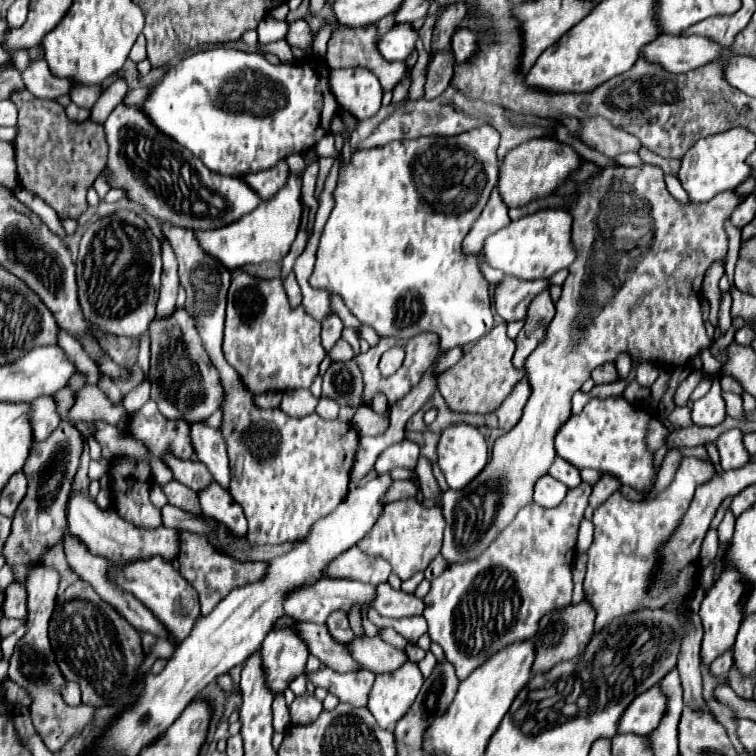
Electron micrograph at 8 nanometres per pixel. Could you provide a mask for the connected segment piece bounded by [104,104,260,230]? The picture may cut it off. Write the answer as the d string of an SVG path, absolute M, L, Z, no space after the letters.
M118 104L106 118L104 130L110 144L110 186L122 186L130 200L142 204L148 214L160 222L166 220L174 226L192 230L216 230L250 214L260 204L254 190L240 178L210 174L210 170L206 170L206 166L202 166L188 150L170 142L170 138L162 138L136 108Z

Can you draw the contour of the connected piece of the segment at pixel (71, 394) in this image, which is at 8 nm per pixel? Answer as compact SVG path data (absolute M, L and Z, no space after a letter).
M66 388L66 390L60 390L60 394L56 394L54 398L58 398L58 414L62 416L64 422L68 422L68 412L76 402L76 392Z

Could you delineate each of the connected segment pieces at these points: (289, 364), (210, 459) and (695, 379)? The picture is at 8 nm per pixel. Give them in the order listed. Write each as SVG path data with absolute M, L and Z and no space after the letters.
M238 274L232 280L227 299L222 354L238 372L244 388L252 394L310 388L326 356L320 344L320 322L306 314L302 306L290 310L280 278L258 280L250 274Z
M204 420L192 422L190 424L190 444L194 448L194 454L198 456L198 460L202 464L206 464L206 468L210 470L214 480L222 488L228 488L230 466L228 466L226 442L222 438L222 432L210 428Z
M702 369L698 370L698 372L692 372L680 386L678 386L678 390L676 390L676 396L674 396L674 402L676 402L676 406L683 407L688 405L690 394L692 394L692 390L698 386L698 382L702 380L702 378L708 378Z

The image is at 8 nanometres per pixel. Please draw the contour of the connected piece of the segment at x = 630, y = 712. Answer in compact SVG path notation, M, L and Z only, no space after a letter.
M652 686L646 690L646 694L640 694L628 708L626 714L622 714L618 734L638 734L648 736L654 732L660 724L660 720L666 714L666 696L662 694L660 686Z

